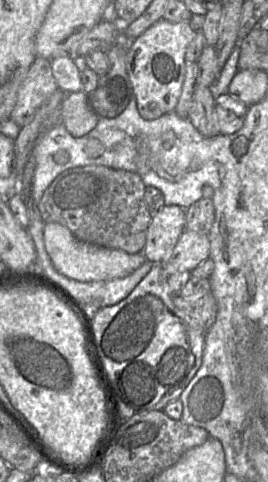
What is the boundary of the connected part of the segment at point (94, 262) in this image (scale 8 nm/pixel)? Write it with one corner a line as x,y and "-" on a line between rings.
45,223
43,236
46,250
55,269
65,277
80,282
124,278
146,261
143,252
129,254
121,249
106,248
82,241
59,223

